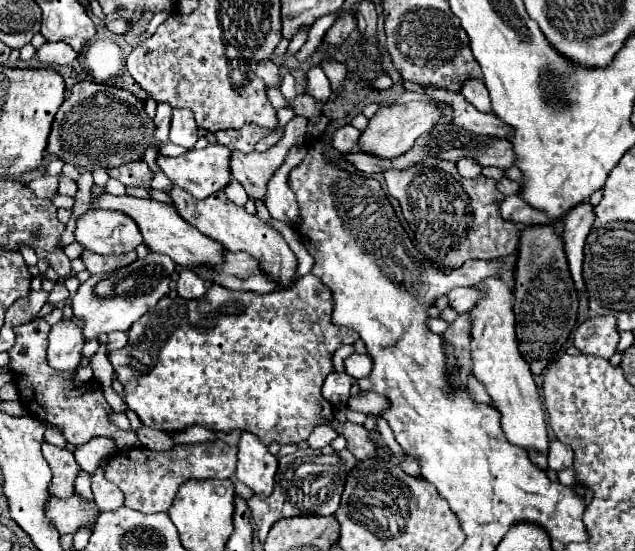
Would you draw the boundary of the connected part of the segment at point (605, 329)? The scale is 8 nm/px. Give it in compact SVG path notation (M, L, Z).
M592 316L578 326L574 346L582 354L610 358L616 352L618 338L614 316Z

